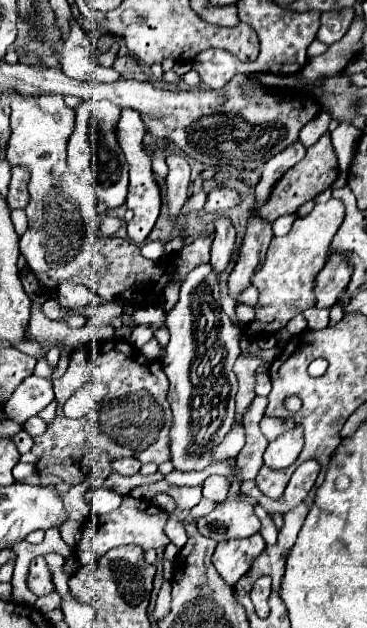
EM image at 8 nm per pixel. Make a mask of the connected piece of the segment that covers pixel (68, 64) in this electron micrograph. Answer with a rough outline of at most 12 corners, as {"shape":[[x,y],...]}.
{"shape":[[71,21],[59,45],[63,73],[81,81],[117,81],[95,63],[91,37]]}

